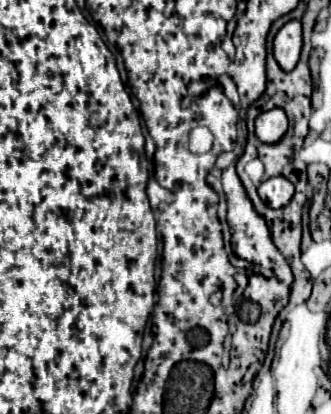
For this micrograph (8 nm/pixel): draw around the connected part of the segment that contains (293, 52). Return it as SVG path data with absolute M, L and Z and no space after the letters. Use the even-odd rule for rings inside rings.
M288 21L274 37L274 59L282 71L292 71L298 63L302 49L302 25L300 21Z

